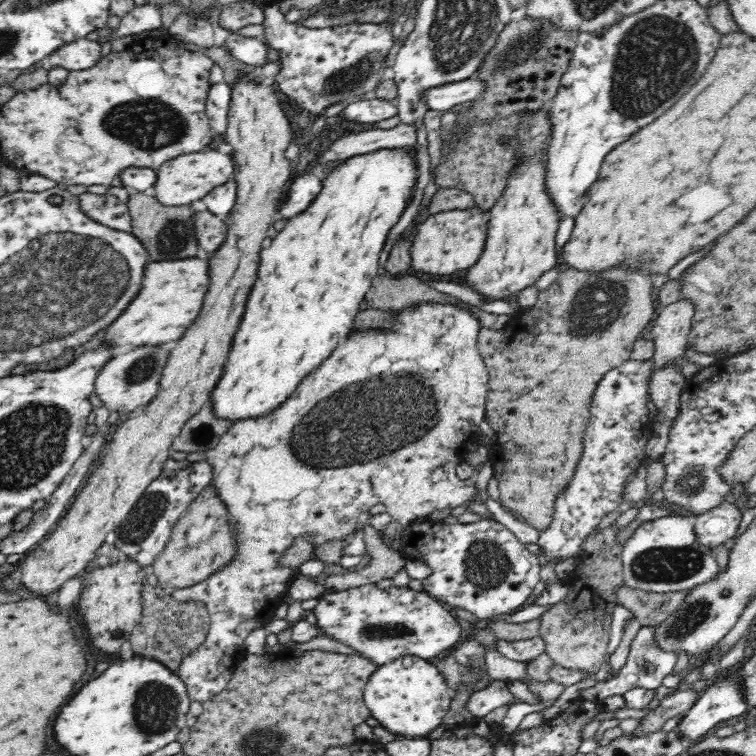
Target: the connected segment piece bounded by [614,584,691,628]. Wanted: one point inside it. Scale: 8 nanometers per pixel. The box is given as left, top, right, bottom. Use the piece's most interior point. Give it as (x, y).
(650, 608)

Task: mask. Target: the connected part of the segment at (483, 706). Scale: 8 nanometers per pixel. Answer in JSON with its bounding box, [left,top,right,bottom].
[466,680,521,720]

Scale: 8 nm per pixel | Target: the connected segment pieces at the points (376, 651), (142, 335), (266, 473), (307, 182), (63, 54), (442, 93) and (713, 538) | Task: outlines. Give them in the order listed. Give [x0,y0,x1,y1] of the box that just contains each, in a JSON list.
[[291,584,462,666],[94,258,210,352],[170,302,494,704],[278,172,322,220],[39,37,102,71],[424,79,486,110],[695,500,742,548]]

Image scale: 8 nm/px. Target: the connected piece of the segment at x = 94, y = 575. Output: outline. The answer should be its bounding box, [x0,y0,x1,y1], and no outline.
[76,557,148,654]

